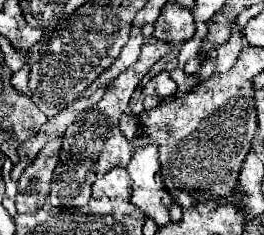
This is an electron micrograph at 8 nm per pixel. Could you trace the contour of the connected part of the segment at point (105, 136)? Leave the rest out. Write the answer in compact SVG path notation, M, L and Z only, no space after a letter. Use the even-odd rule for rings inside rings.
M161 41L145 43L141 47L137 63L133 67L129 67L127 71L123 71L117 79L113 79L113 83L105 89L105 95L97 103L97 107L93 107L89 111L81 111L77 115L77 121L73 125L69 125L69 129L65 131L61 159L55 167L53 183L51 183L49 201L51 201L53 207L61 207L61 209L83 207L85 203L89 203L93 181L97 181L101 175L105 175L113 167L127 167L127 163L133 155L133 149L131 149L129 141L123 139L123 135L119 131L119 117L125 113L125 109L129 105L129 99L131 99L135 87L139 85L139 81L143 79L143 75L165 53L171 53L171 45L161 43Z

